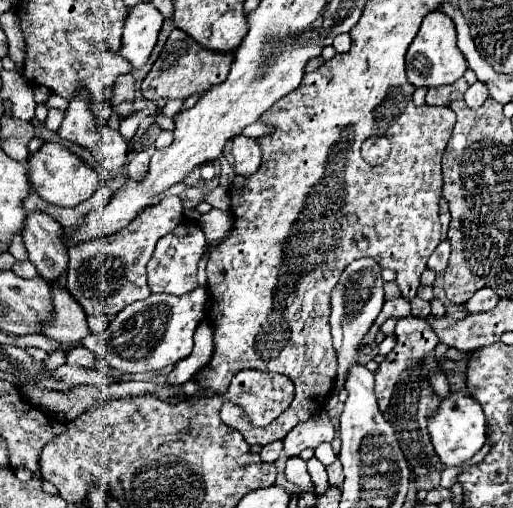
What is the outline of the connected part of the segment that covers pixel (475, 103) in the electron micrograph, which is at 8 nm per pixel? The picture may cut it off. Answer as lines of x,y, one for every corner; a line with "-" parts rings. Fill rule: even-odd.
473,83
467,93
465,93
465,103
471,107
471,109
477,109
485,103
485,99
489,97
489,91
483,83

